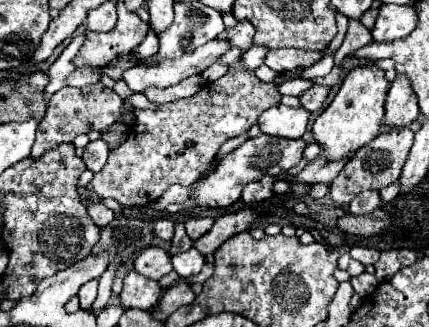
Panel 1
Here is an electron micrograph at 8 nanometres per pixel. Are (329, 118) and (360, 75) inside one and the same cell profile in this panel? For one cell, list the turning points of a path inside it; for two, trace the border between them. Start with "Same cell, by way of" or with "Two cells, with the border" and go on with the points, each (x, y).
Same cell, by way of (342, 96)

